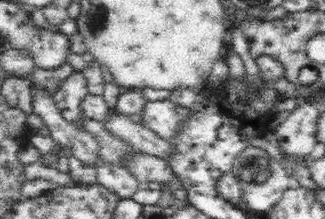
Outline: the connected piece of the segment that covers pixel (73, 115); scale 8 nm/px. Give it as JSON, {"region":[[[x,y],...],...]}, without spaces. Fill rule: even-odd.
{"region":[[[76,65],[73,69],[73,73],[61,82],[61,87],[56,91],[52,99],[62,113],[63,118],[65,118],[67,122],[71,122],[71,124],[77,124],[84,117],[81,113],[81,106],[79,103],[81,103],[82,98],[85,97],[85,95],[88,95],[86,77],[83,76],[83,73],[80,72],[79,66]]]}

